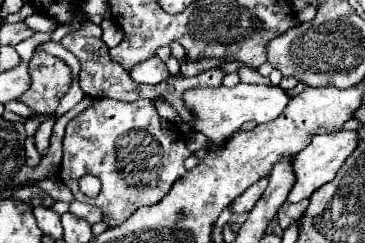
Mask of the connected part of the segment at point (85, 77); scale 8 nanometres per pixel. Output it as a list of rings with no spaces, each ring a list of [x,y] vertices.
[[[85,22],[79,32],[73,32],[73,34],[69,34],[69,36],[65,36],[65,38],[61,40],[61,46],[79,58],[79,62],[81,62],[79,86],[81,86],[81,90],[83,90],[87,96],[93,96],[93,98],[115,98],[115,100],[123,100],[123,102],[133,102],[133,100],[139,100],[139,98],[149,98],[149,100],[153,100],[153,98],[157,98],[157,96],[163,96],[163,98],[179,112],[179,116],[181,116],[185,122],[189,122],[189,124],[193,124],[193,114],[183,106],[183,100],[181,100],[183,92],[185,92],[187,88],[197,88],[197,86],[211,86],[211,88],[221,86],[221,80],[223,80],[223,76],[225,76],[223,70],[211,68],[211,70],[205,70],[205,72],[201,72],[199,76],[193,76],[193,78],[167,78],[165,82],[155,84],[155,86],[137,84],[137,82],[133,82],[133,80],[129,78],[129,74],[127,74],[127,70],[123,70],[123,66],[119,66],[117,62],[113,62],[113,60],[109,58],[109,48],[107,48],[107,44],[101,40],[101,26],[97,26],[97,24],[93,24],[93,22]]]

